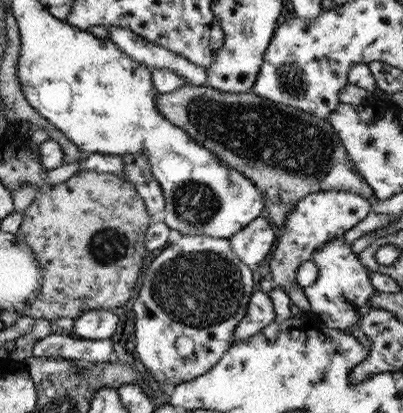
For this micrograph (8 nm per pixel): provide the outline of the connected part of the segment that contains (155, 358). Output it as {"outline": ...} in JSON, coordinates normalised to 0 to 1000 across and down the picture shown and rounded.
{"outline":[[[454,567],[449,579],[434,593],[417,593],[397,608],[395,617],[380,627],[380,634],[365,646],[360,668],[352,671],[350,700],[330,743],[330,758],[340,770],[335,782],[335,831],[337,850],[350,879],[360,884],[380,918],[397,930],[417,927],[419,932],[439,935],[449,927],[464,927],[489,913],[514,903],[541,874],[553,864],[553,855],[578,833],[578,801],[588,787],[603,775],[613,760],[615,734],[623,717],[633,709],[630,695],[630,649],[605,642],[573,605],[571,586],[563,576],[524,574],[509,567],[476,571],[474,567]]]}

